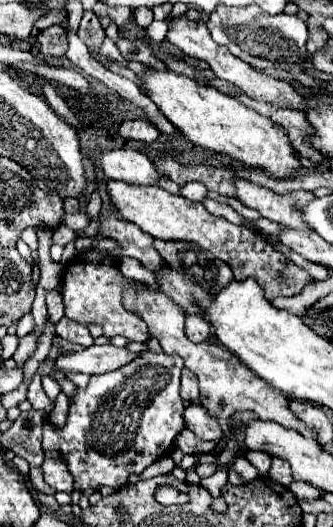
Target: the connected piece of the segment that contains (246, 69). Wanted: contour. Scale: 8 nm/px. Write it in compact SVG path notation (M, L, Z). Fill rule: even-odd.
M177 16L177 18L169 18L169 30L165 36L167 42L171 42L173 46L177 46L183 54L187 54L189 58L195 60L203 60L209 64L209 68L213 70L213 74L221 80L227 80L231 84L235 84L239 90L243 90L249 98L257 100L257 102L269 102L269 104L285 104L291 108L303 108L305 106L305 96L301 96L291 84L271 78L267 76L263 70L255 70L249 64L245 64L243 60L237 60L237 56L233 56L225 46L219 46L217 42L213 42L213 38L209 36L209 30L205 28L205 22L193 22L187 20L185 16Z

